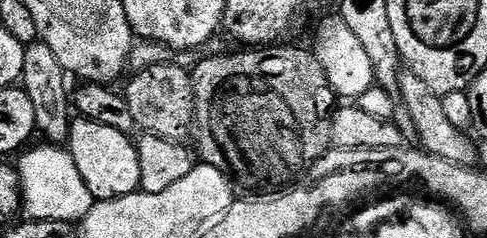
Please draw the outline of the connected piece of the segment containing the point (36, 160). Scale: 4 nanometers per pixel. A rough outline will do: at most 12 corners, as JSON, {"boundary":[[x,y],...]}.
{"boundary":[[27,148],[16,165],[22,209],[81,222],[94,206],[65,148]]}

